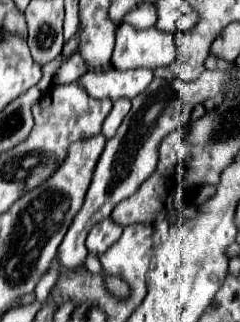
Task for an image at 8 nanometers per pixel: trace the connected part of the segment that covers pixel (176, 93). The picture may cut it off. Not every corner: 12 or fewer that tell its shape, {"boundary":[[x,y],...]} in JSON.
{"boundary":[[219,73],[153,79],[107,141],[59,257],[155,171],[161,139],[219,95]]}

